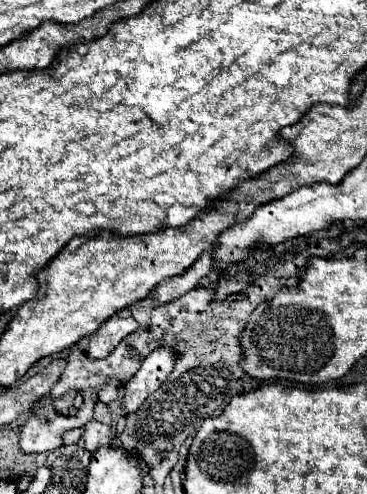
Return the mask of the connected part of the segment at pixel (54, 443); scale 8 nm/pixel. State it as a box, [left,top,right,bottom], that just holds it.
[19,393,97,453]

